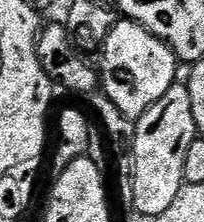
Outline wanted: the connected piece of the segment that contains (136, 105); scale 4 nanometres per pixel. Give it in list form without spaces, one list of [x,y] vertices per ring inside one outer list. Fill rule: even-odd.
[[[129,19],[115,20],[108,39],[100,50],[100,89],[126,117],[137,119],[141,117],[168,87],[172,87],[178,80],[180,62],[172,50],[163,41],[150,33],[136,22]]]

